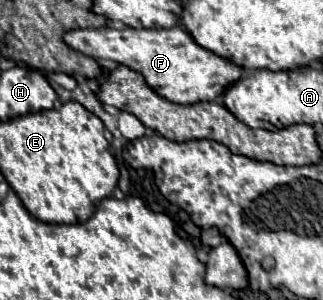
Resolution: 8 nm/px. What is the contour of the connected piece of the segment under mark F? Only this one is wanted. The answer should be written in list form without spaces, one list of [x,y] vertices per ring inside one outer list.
[[[177,24],[173,28],[75,28],[65,32],[65,44],[89,58],[107,58],[139,72],[147,86],[153,88],[161,98],[177,104],[213,102],[221,98],[221,92],[241,76],[241,68],[229,60],[197,46],[193,38]]]

